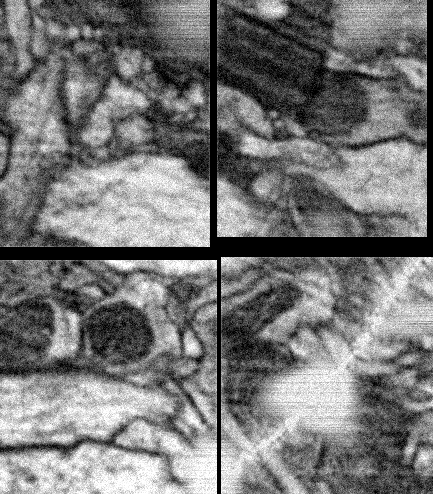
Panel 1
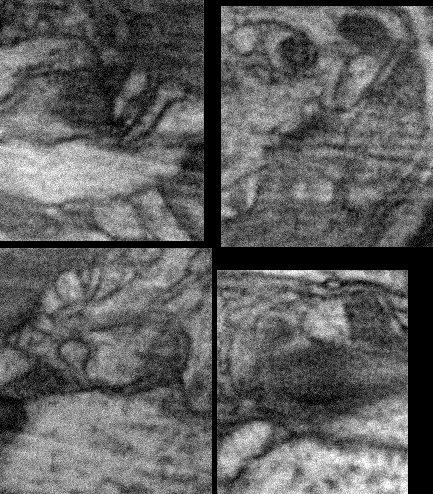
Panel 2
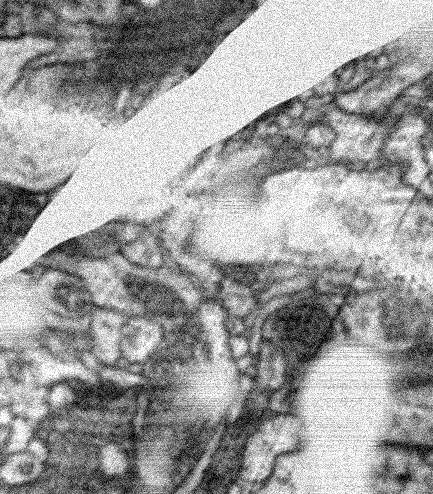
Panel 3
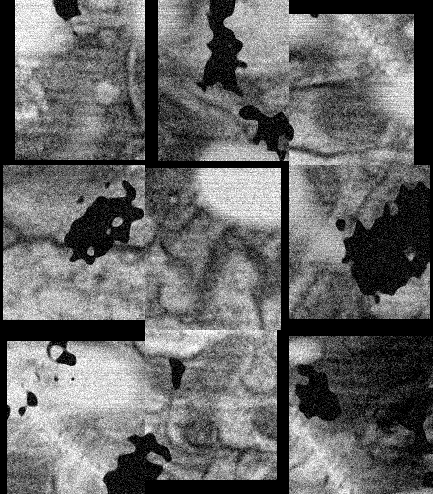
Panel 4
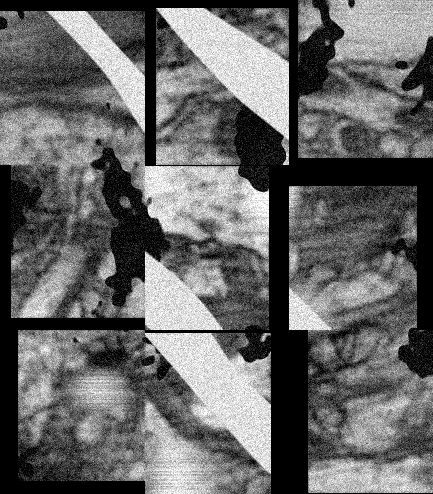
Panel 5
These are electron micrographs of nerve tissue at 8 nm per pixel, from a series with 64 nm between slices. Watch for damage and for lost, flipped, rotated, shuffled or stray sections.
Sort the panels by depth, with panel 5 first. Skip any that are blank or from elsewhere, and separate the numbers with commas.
5, 2, 3, 4, 1

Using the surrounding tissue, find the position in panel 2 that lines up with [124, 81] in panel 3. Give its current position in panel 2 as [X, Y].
[117, 91]

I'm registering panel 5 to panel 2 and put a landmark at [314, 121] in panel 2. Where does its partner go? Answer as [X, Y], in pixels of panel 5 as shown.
[100, 361]

